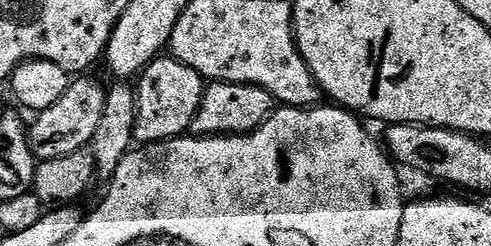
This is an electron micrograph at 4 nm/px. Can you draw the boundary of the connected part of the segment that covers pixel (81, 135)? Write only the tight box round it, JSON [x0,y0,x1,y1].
[28,79,107,162]

